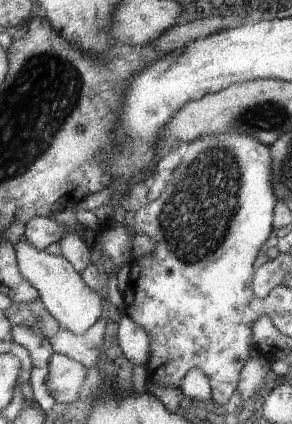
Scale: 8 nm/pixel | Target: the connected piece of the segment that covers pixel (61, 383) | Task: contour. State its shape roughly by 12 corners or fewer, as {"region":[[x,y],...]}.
{"region":[[56,352],[46,389],[56,403],[76,401],[88,372]]}

